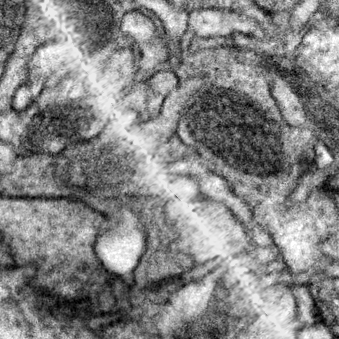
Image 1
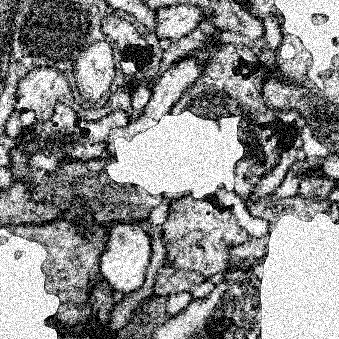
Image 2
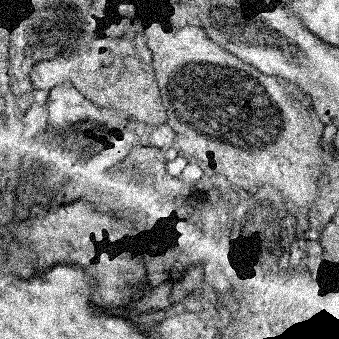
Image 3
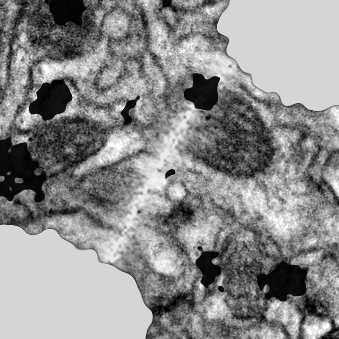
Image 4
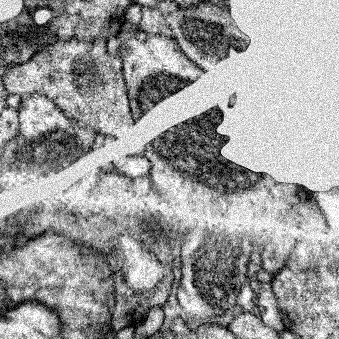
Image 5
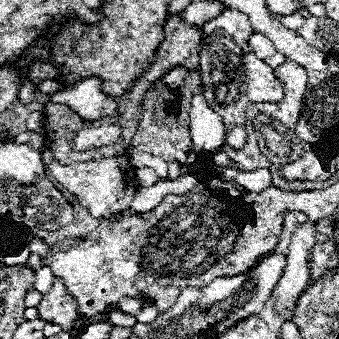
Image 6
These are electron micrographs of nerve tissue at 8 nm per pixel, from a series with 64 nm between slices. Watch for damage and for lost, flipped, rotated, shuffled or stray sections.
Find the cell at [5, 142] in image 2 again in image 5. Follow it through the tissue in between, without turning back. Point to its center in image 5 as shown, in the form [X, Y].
[47, 140]

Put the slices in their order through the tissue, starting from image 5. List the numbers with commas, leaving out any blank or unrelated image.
5, 3, 4, 6, 1, 2

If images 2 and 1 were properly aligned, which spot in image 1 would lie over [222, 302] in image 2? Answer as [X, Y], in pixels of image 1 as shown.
[215, 289]

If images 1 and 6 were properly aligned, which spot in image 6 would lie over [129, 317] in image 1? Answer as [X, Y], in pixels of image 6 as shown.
[22, 88]

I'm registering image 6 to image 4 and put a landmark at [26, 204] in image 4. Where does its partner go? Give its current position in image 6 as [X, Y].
[179, 18]

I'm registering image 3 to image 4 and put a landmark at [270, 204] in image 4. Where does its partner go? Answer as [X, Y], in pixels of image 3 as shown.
[285, 177]

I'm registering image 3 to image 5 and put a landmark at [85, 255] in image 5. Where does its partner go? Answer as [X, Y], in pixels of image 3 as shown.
[120, 217]

